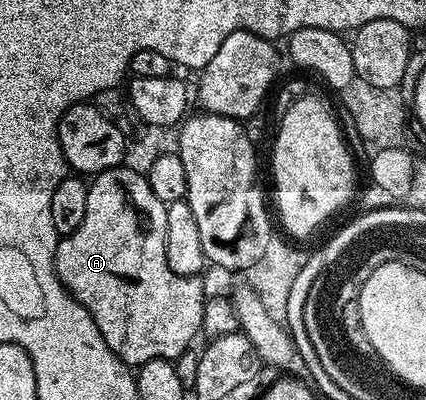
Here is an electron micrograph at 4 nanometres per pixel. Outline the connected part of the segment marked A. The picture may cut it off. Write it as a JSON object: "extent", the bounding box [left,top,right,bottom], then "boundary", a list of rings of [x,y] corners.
{"extent":[55,168,207,367],"boundary":[[[125,168],[108,169],[107,171],[96,174],[88,182],[87,215],[83,215],[83,223],[79,223],[79,227],[75,227],[75,231],[64,234],[57,242],[57,250],[55,251],[55,271],[57,272],[57,279],[64,285],[66,292],[72,294],[78,303],[88,311],[91,319],[95,319],[95,327],[99,327],[103,339],[107,339],[107,347],[111,347],[111,351],[115,351],[115,355],[119,360],[124,361],[126,365],[140,367],[148,363],[151,359],[163,359],[164,361],[176,362],[179,355],[190,352],[192,345],[189,344],[196,337],[199,337],[201,333],[203,307],[205,306],[207,290],[201,286],[201,283],[203,283],[201,277],[175,275],[175,271],[171,271],[171,267],[167,267],[167,255],[165,254],[165,240],[167,239],[166,206],[155,196],[155,191],[151,191],[151,183],[144,172],[136,173],[133,169]]]}

